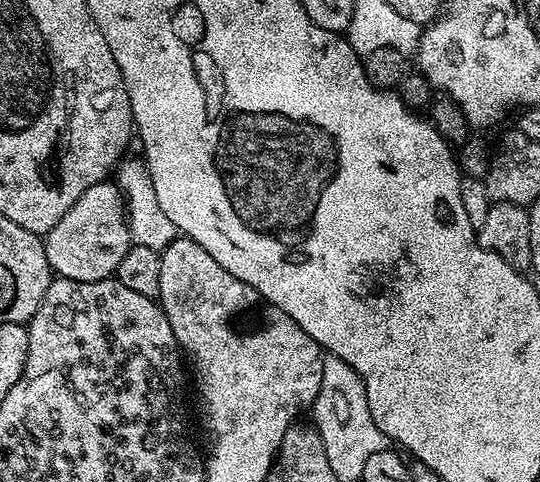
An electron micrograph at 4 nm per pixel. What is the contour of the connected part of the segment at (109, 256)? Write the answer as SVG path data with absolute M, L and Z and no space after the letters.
M116 182L91 185L43 239L45 256L54 276L71 281L99 281L114 274L129 251L129 223L125 220L125 200Z

